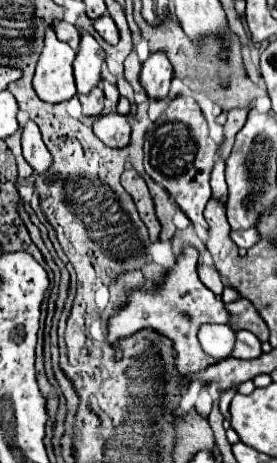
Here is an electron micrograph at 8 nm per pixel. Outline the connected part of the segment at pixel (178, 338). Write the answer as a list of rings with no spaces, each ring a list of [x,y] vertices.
[[[184,248],[182,256],[176,260],[176,266],[170,270],[170,274],[164,278],[164,282],[158,284],[158,290],[154,294],[132,292],[128,306],[122,308],[110,320],[108,342],[116,344],[118,338],[130,336],[140,328],[154,328],[160,334],[174,340],[174,348],[178,352],[176,354],[176,358],[178,358],[176,366],[178,366],[180,374],[190,374],[202,366],[214,364],[216,360],[202,352],[198,338],[196,338],[196,332],[199,331],[204,322],[224,324],[224,322],[230,322],[232,316],[226,310],[226,304],[222,302],[222,298],[218,298],[212,290],[207,289],[204,284],[200,284],[196,264],[198,264],[198,250],[196,248]]]

